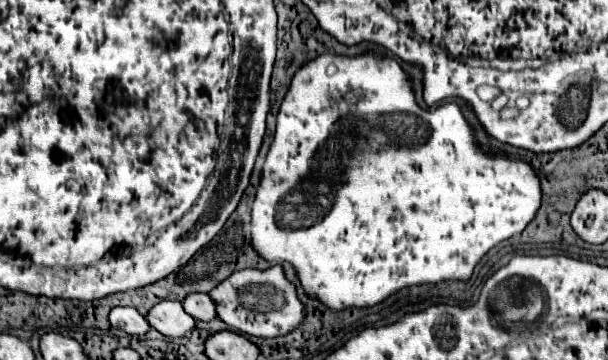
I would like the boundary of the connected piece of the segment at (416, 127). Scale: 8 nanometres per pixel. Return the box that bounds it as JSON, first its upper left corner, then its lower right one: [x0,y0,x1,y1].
[252,53,540,309]

